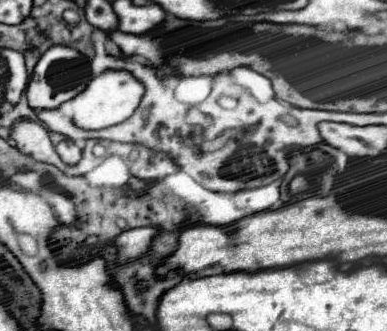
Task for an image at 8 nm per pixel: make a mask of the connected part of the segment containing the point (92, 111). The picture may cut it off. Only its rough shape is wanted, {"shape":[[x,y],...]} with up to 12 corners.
{"shape":[[105,71],[77,97],[73,123],[105,129],[137,109],[141,83]]}

